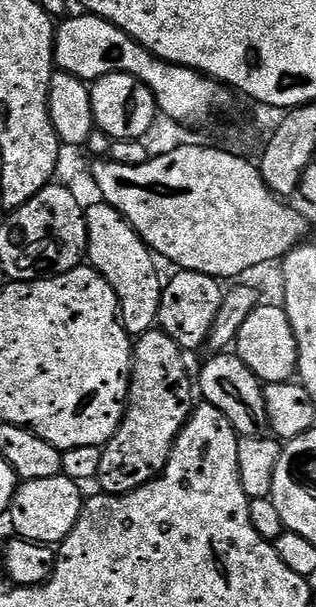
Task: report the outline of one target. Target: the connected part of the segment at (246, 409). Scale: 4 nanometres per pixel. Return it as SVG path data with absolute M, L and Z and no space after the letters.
M214 353L213 359L199 370L199 394L209 401L208 405L225 418L241 438L259 438L269 430L269 416L265 407L265 386L243 364L236 353Z

